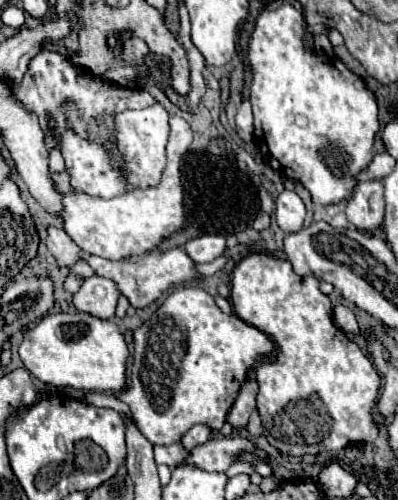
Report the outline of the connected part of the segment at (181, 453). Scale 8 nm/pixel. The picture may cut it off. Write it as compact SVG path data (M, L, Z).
M181 442L169 444L169 446L155 446L155 462L157 464L167 464L169 468L175 468L177 464L183 462L187 452L183 450Z

